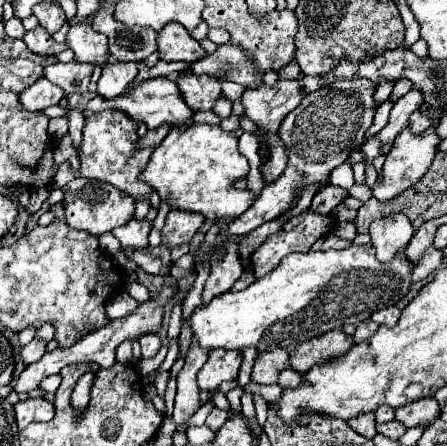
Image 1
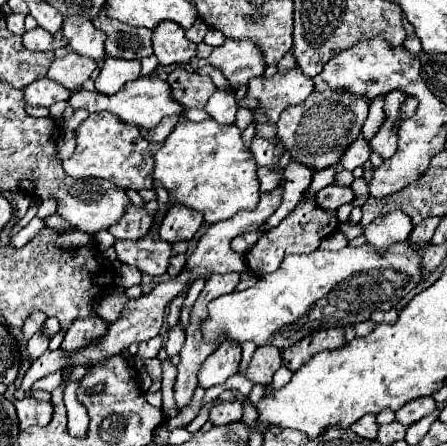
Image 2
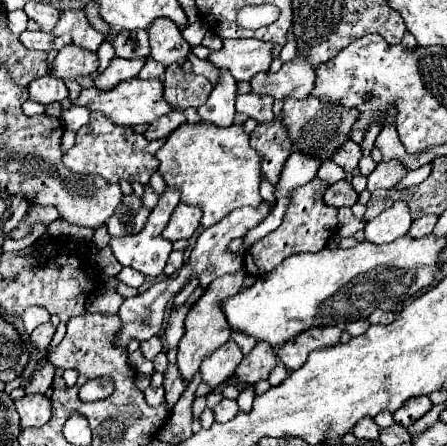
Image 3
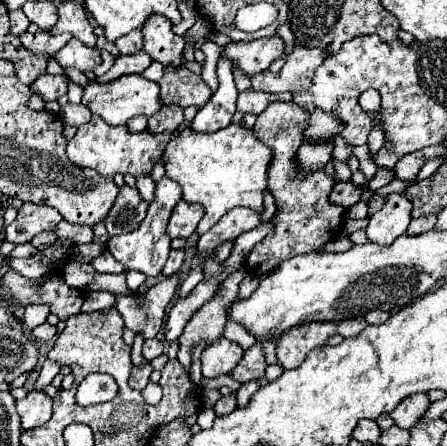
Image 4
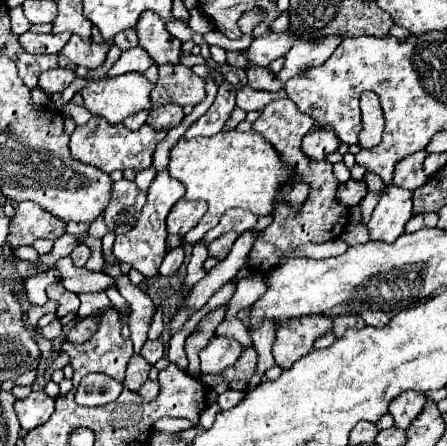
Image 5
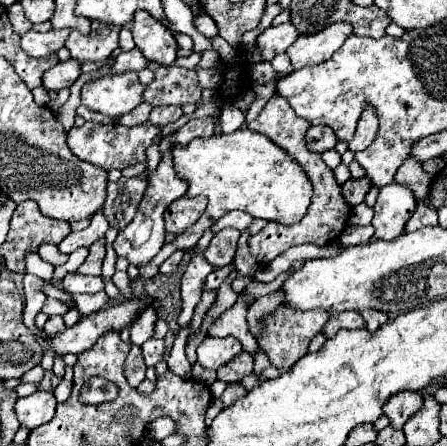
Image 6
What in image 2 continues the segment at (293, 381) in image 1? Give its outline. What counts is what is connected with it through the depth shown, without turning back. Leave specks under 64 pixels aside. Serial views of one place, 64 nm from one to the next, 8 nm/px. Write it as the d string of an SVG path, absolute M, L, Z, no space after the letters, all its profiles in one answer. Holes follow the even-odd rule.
M280 366L278 368L278 372L274 374L274 378L272 378L272 382L270 382L270 388L280 388L280 386L284 386L284 384L288 384L288 380L292 378L292 372L286 368L286 366Z

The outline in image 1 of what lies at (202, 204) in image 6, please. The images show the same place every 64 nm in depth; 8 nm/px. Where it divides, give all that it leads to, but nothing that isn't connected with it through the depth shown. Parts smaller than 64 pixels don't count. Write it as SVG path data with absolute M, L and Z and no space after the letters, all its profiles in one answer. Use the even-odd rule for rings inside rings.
M170 210L166 216L166 224L162 228L162 242L166 242L170 248L190 242L190 238L198 232L202 222L204 222L204 216L196 212Z

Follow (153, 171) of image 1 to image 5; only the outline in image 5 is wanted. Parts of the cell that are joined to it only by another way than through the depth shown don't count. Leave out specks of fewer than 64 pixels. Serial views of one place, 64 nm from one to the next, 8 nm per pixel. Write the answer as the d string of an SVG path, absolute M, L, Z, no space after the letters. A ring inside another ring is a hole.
M254 130L240 132L218 132L210 138L192 138L178 140L170 152L170 174L186 186L184 198L188 200L206 200L208 210L200 220L200 226L192 228L182 244L196 244L202 236L218 224L222 214L230 208L244 208L256 216L274 214L278 194L284 190L284 202L292 210L300 210L308 198L308 184L296 180L294 170L284 164L270 142L266 142Z

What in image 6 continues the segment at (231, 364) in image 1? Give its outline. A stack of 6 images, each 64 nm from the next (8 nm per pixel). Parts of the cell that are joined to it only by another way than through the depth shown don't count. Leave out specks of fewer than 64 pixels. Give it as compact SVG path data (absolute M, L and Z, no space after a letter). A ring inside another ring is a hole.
M228 336L228 338L206 338L196 348L198 362L210 370L218 370L222 364L226 364L228 360L232 360L232 356L236 356L240 352L242 352L242 346L232 336Z

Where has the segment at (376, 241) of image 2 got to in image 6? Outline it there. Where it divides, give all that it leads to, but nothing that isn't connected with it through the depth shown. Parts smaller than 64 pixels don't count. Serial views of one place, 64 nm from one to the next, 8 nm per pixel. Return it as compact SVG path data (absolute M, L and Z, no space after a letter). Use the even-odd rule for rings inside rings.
M398 182L382 186L378 192L378 202L372 220L372 226L376 230L374 238L380 240L398 238L404 230L404 224L414 214L414 210L416 200L412 196L412 190L408 190L404 184Z

